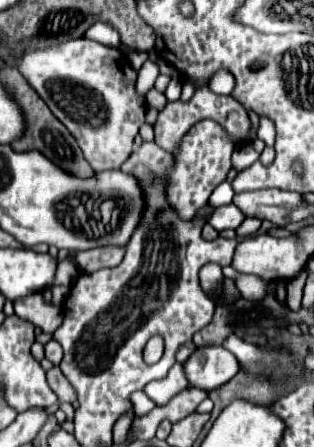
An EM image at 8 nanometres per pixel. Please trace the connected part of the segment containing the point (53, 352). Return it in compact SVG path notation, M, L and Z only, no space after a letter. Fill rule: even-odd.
M52 339L50 343L46 343L46 357L48 357L54 365L60 363L60 359L62 359L62 347L60 347L58 341Z

